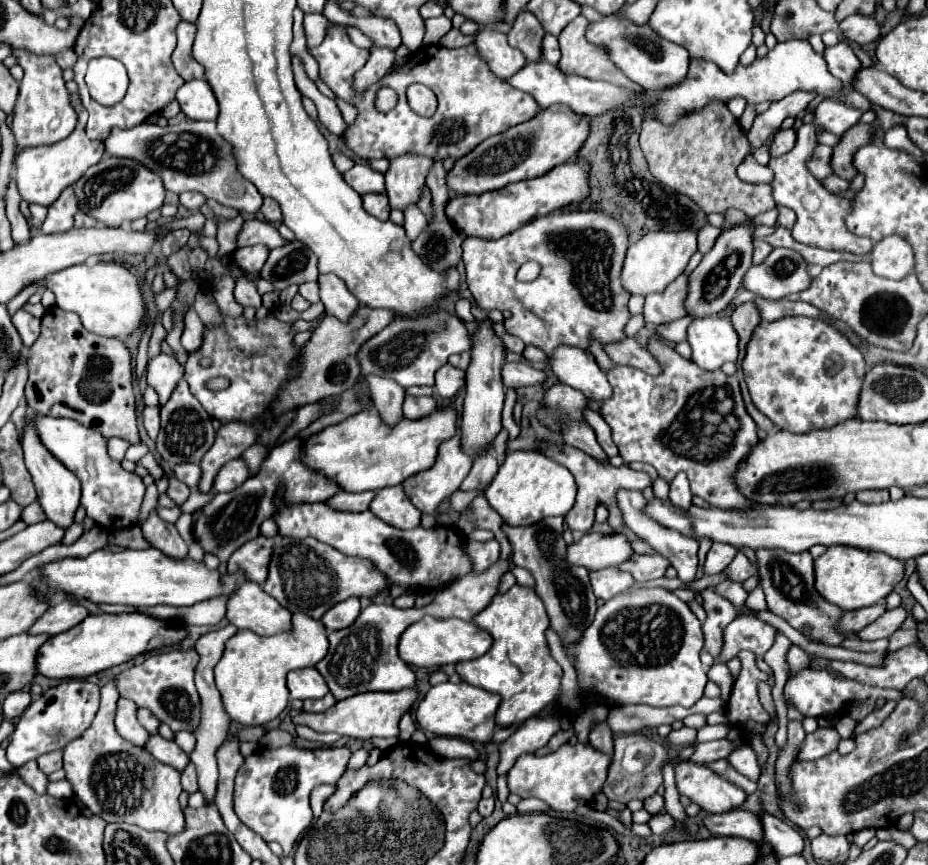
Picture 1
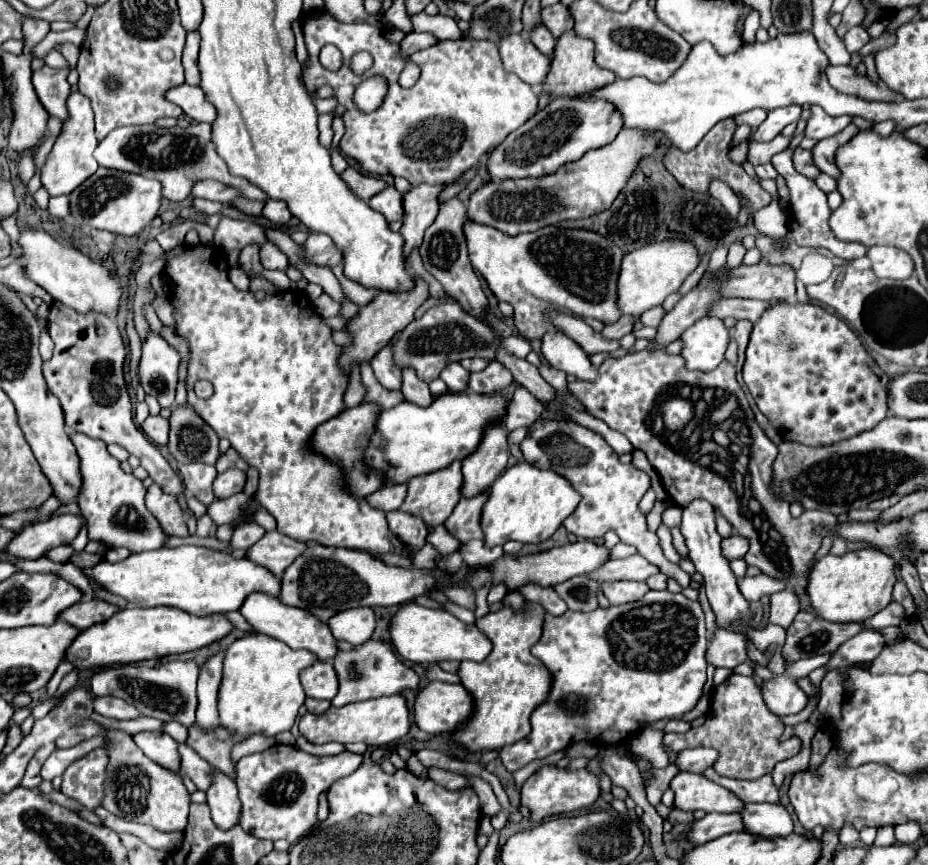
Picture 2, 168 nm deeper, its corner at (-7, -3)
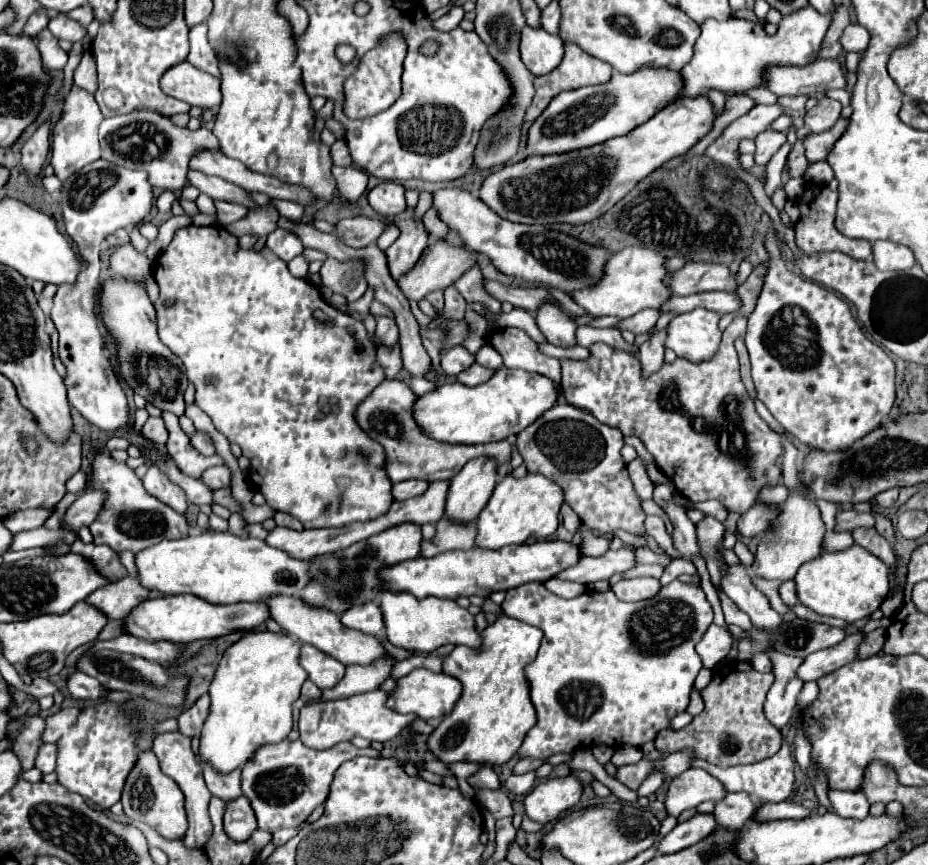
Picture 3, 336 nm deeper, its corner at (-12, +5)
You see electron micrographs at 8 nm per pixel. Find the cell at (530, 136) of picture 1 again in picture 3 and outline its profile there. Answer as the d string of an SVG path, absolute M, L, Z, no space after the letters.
M644 68L628 76L616 72L606 84L560 92L532 122L526 138L526 148L532 156L548 156L564 154L566 150L572 152L582 146L588 148L610 138L624 136L638 124L652 118L668 102L672 102L680 88L682 80L678 72L666 68Z

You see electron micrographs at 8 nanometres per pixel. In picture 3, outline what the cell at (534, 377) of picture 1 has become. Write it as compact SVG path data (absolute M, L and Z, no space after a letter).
M474 362L470 368L466 368L464 372L460 372L460 374L456 376L456 380L462 382L462 384L466 384L466 386L478 386L478 384L488 382L488 378L492 378L494 372L496 372L496 370L484 368L484 366L480 366L480 364Z

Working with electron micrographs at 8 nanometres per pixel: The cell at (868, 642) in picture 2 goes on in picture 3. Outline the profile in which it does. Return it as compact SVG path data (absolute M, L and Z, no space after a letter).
M856 632L846 636L840 644L828 648L828 650L820 650L816 654L810 654L804 664L798 668L798 676L808 682L808 680L818 680L824 674L830 674L834 670L838 670L840 666L852 662L858 654L858 648L862 644L862 640L866 638L864 632Z

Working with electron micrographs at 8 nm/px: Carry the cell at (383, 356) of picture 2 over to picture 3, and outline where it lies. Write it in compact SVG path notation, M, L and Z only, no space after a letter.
M378 316L376 318L376 336L380 338L380 346L386 350L392 350L398 342L398 326L394 322L394 318L386 318L386 316Z

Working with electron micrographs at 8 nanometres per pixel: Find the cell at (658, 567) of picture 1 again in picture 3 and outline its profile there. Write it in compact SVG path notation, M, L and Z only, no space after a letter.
M622 546L620 550L608 550L604 556L598 556L598 558L582 556L576 566L560 572L558 578L580 582L580 584L590 584L596 580L608 580L612 574L624 574L636 564L638 564L636 550Z

